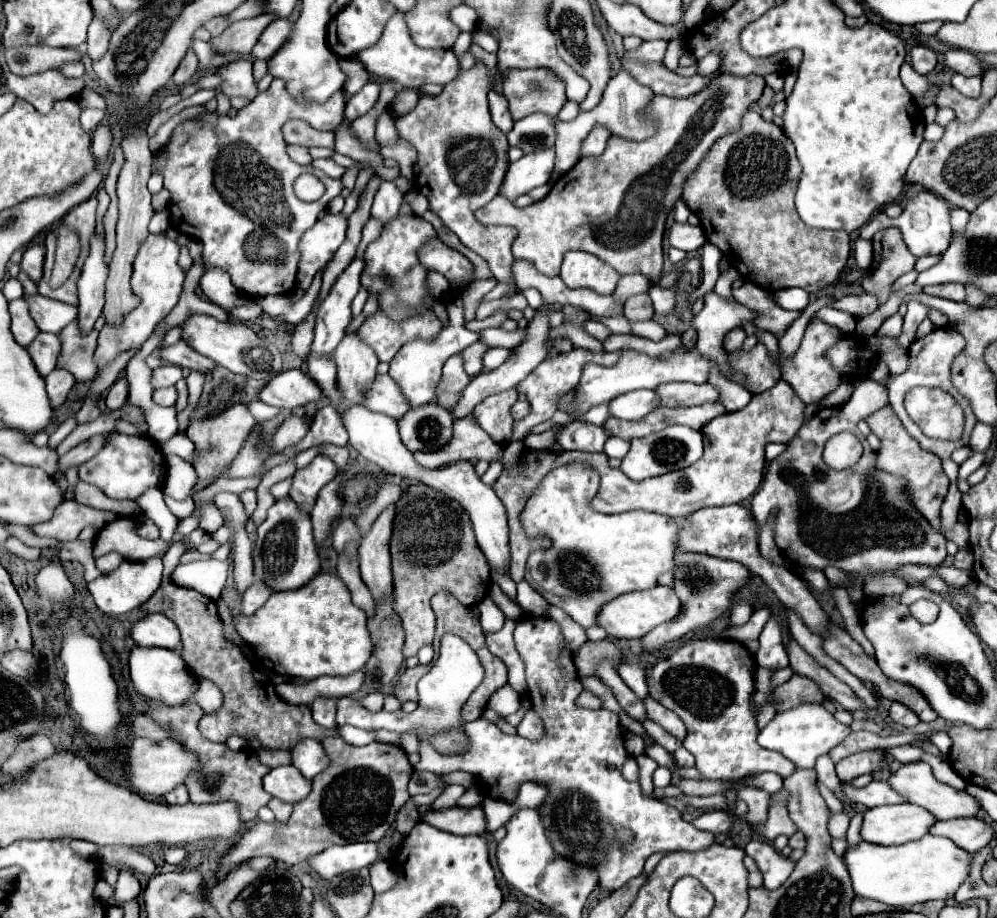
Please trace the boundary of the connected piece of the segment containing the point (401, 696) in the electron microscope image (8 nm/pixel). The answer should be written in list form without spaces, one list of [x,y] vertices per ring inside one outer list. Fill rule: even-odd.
[[[421,664],[411,668],[411,670],[405,670],[399,676],[399,682],[393,686],[393,696],[399,702],[407,702],[407,700],[417,702],[417,682],[427,672],[429,672],[429,666]]]

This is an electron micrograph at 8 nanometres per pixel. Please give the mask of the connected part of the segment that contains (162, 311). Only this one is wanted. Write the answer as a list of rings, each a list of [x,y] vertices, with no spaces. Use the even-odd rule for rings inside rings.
[[[149,234],[147,240],[141,242],[137,256],[133,260],[133,274],[131,274],[131,290],[139,298],[139,304],[137,308],[133,308],[129,314],[123,316],[119,326],[105,324],[103,330],[99,332],[99,344],[95,350],[97,372],[101,372],[109,362],[113,362],[117,354],[143,346],[143,342],[151,336],[153,328],[157,326],[157,322],[163,320],[173,310],[185,280],[185,272],[177,264],[179,250],[181,250],[179,244],[167,238],[165,234]]]

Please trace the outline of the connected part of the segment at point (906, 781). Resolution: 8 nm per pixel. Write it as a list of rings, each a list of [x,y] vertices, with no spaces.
[[[911,762],[911,764],[903,764],[897,772],[891,774],[889,784],[897,790],[903,792],[903,796],[907,796],[907,802],[913,802],[917,806],[923,806],[927,810],[931,810],[931,814],[937,820],[951,820],[951,818],[975,818],[981,812],[981,804],[977,802],[977,798],[973,798],[971,794],[967,794],[967,790],[955,790],[943,782],[939,782],[933,772],[931,766],[925,762]]]

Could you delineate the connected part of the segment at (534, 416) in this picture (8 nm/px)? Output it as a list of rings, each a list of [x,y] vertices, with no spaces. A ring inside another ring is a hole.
[[[573,348],[569,354],[559,354],[555,358],[547,358],[543,360],[543,364],[539,364],[539,368],[535,368],[535,372],[531,372],[531,376],[527,376],[527,380],[521,380],[519,386],[517,386],[517,392],[523,394],[529,404],[531,404],[531,412],[527,418],[515,422],[515,434],[513,434],[513,440],[523,440],[533,426],[549,420],[555,412],[557,412],[557,400],[571,392],[577,382],[579,382],[579,376],[581,376],[581,368],[583,364],[587,362],[595,362],[595,364],[603,364],[603,366],[611,366],[619,360],[619,352],[587,352],[587,350],[581,350],[581,348]]]

